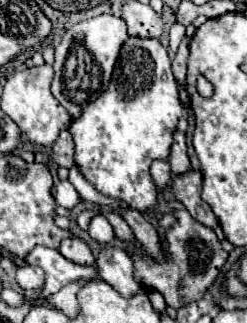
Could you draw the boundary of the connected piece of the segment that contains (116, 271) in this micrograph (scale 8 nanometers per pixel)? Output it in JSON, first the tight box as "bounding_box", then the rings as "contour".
{"bounding_box":[95,244,145,296],"contour":[[[111,244],[103,246],[97,254],[95,268],[97,268],[101,280],[111,284],[123,296],[145,292],[145,288],[133,278],[131,258],[127,256],[125,250],[121,250],[117,246],[111,246]]]}

